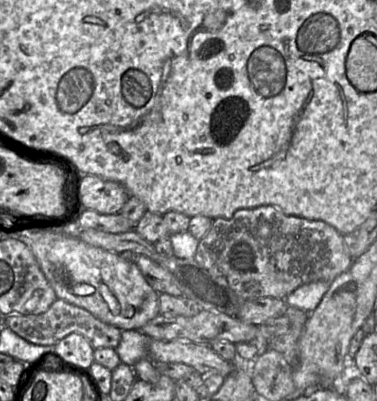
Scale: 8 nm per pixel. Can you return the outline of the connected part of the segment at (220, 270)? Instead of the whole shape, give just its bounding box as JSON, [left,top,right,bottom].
[195,205,353,300]

